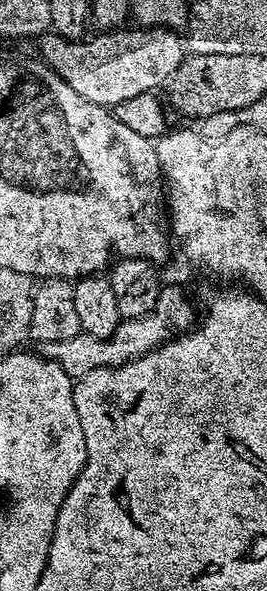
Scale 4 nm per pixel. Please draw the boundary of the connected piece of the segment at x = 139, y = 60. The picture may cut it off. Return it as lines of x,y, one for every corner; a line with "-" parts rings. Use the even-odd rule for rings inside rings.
163,27
128,28
104,31
99,34
101,37
83,43
56,37
40,49
43,64
54,70
67,85
74,87
82,99
105,107
115,107
143,93
159,90
159,85
160,88
167,86
186,56
186,45
181,36

